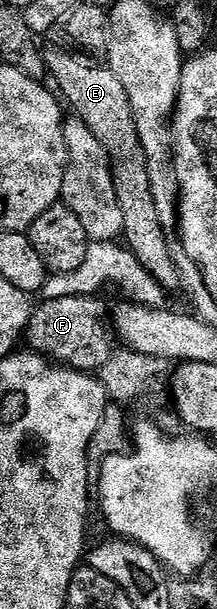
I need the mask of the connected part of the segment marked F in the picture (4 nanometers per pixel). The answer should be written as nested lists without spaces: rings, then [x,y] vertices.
[[[98,296],[70,297],[43,301],[34,306],[27,324],[25,341],[28,341],[30,352],[38,353],[48,361],[70,367],[78,373],[95,375],[104,367],[113,355],[111,341],[113,333],[109,328],[109,309]]]

